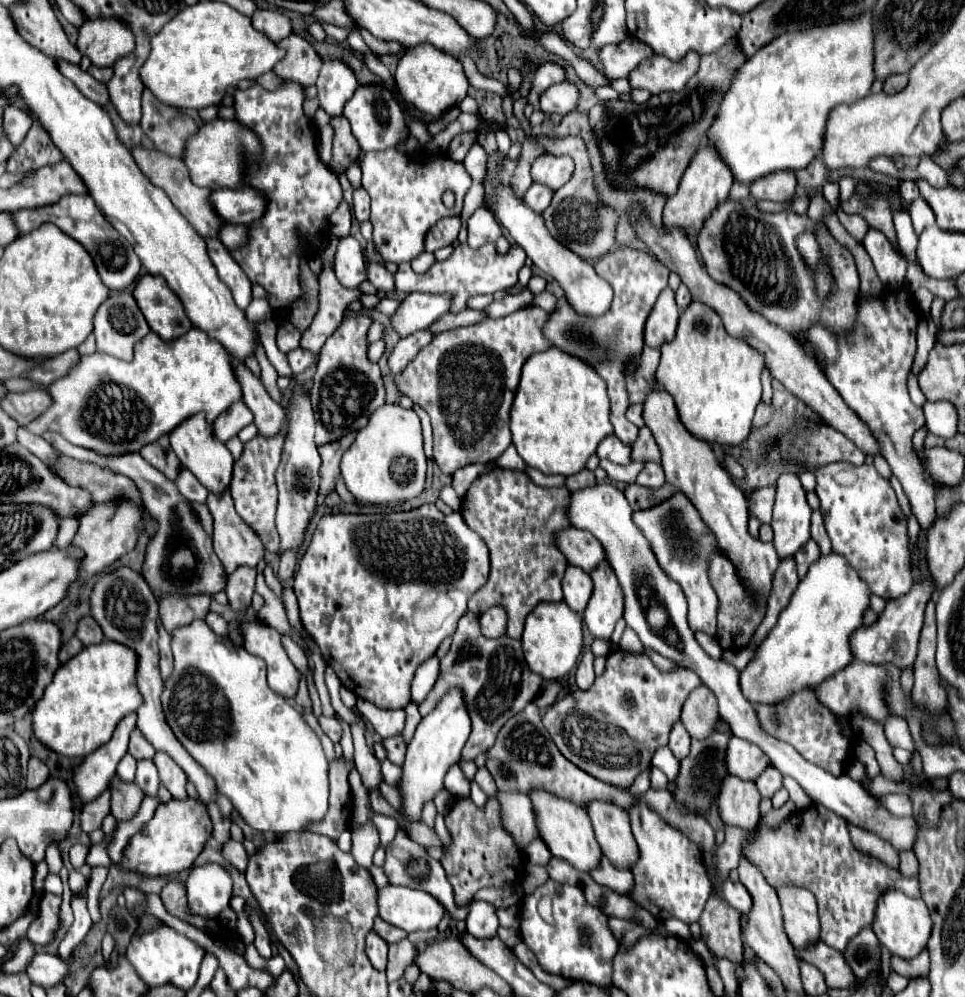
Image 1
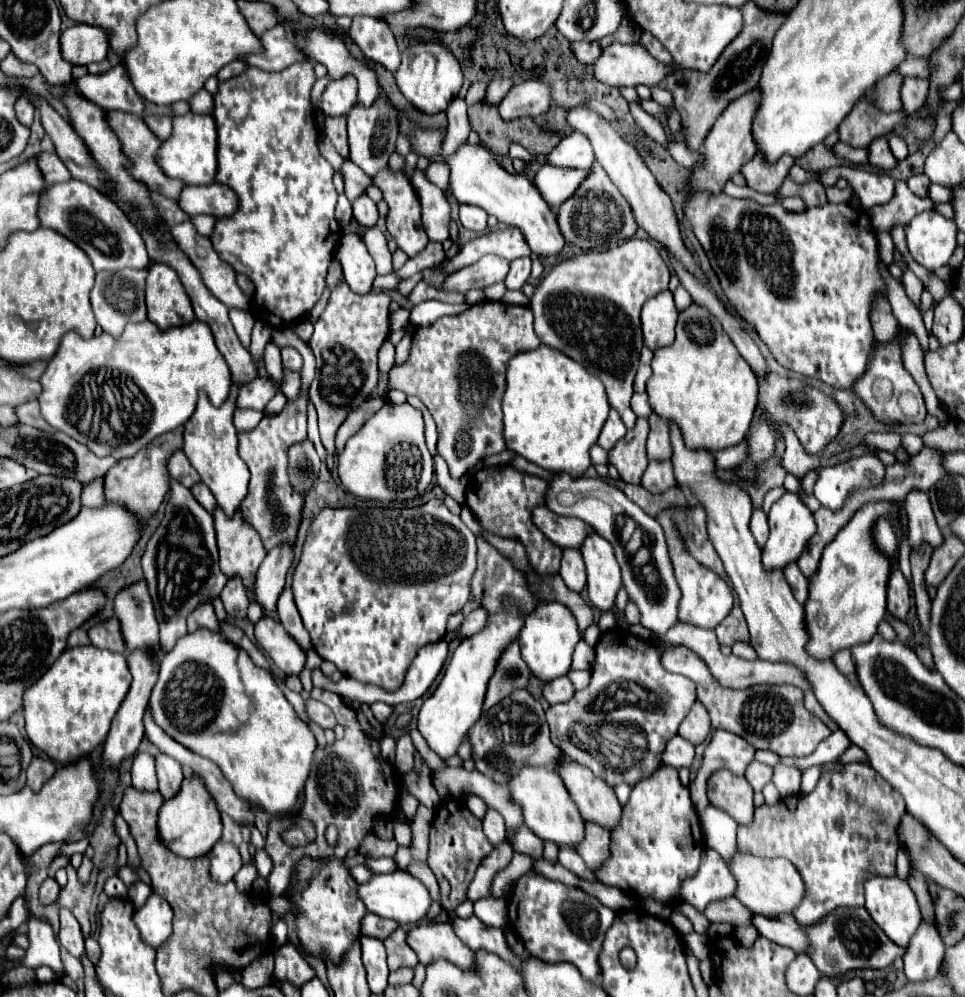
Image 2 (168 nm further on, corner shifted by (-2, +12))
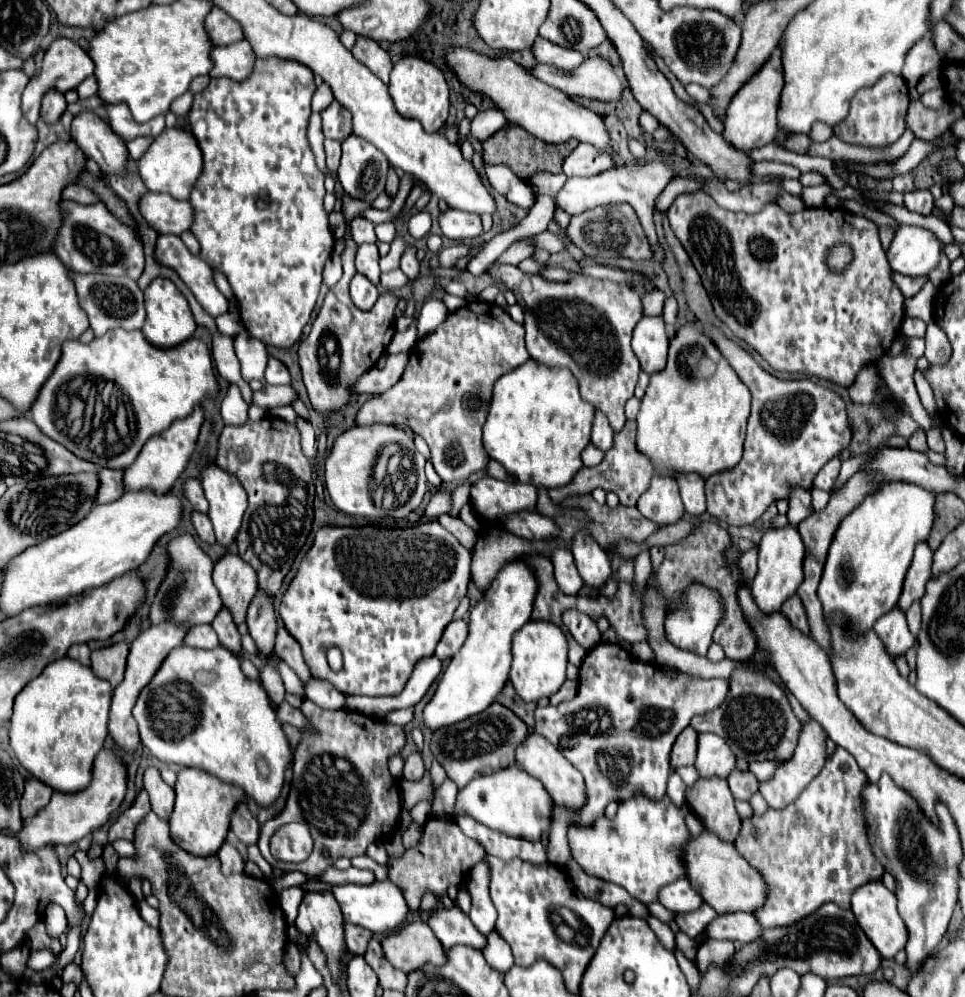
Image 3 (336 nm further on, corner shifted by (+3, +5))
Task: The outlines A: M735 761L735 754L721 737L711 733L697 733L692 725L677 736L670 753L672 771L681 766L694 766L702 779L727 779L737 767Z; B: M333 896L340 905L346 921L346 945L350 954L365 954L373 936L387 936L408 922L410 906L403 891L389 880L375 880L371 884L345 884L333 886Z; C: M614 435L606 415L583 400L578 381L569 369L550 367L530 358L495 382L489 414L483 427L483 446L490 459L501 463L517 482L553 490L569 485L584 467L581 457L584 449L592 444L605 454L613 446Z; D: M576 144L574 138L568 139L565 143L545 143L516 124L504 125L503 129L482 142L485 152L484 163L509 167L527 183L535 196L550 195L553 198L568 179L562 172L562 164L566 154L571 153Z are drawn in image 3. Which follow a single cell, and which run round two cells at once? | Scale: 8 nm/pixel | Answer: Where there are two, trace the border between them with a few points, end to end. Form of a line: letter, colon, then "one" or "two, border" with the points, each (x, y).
A: two, border (699, 733), (697, 736), (694, 765)
B: two, border (346, 923), (351, 922), (363, 926), (374, 935)
C: two, border (596, 410), (592, 421), (590, 443)
D: two, border (561, 172), (537, 170), (526, 179), (526, 182)

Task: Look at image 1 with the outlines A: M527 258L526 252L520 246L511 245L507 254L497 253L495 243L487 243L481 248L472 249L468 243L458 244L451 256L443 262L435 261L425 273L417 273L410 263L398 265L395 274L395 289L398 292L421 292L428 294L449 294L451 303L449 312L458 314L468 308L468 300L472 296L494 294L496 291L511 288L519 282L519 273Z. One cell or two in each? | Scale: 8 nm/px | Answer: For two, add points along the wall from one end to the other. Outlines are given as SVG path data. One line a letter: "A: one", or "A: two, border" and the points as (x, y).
A: one

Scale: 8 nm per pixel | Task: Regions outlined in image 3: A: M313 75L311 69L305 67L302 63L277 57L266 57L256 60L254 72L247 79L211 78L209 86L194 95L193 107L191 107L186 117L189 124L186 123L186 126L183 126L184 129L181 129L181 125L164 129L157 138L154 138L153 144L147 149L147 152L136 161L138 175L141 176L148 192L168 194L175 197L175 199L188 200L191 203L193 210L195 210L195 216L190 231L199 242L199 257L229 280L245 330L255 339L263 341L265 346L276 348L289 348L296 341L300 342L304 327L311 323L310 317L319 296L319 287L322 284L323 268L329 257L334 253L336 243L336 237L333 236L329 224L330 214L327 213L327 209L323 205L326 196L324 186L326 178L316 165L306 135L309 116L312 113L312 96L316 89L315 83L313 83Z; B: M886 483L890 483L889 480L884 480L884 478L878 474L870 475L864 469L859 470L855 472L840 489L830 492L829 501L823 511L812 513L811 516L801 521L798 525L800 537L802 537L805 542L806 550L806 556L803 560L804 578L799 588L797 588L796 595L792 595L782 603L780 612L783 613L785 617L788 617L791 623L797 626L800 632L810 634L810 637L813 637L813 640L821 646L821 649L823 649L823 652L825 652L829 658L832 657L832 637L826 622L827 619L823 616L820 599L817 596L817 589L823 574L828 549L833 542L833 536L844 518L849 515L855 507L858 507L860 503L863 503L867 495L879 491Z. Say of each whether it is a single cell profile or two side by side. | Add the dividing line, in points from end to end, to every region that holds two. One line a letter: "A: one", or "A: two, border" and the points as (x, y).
A: two, border (186, 125), (200, 147), (203, 161), (201, 172), (190, 190), (188, 199)
B: two, border (796, 593), (804, 606), (810, 633)

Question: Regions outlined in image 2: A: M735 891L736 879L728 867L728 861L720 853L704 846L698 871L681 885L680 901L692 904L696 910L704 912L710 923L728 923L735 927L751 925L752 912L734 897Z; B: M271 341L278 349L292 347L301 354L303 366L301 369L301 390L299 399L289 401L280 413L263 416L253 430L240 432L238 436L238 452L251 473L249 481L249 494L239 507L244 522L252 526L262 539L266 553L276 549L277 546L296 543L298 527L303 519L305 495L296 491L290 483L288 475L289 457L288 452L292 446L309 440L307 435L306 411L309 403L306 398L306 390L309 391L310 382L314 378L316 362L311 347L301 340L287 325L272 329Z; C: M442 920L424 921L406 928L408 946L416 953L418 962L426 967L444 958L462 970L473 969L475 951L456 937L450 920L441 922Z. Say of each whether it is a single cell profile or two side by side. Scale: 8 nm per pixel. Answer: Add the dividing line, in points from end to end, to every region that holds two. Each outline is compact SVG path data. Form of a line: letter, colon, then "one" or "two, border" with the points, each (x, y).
A: two, border (733, 897), (716, 899), (703, 911)
B: one
C: one

